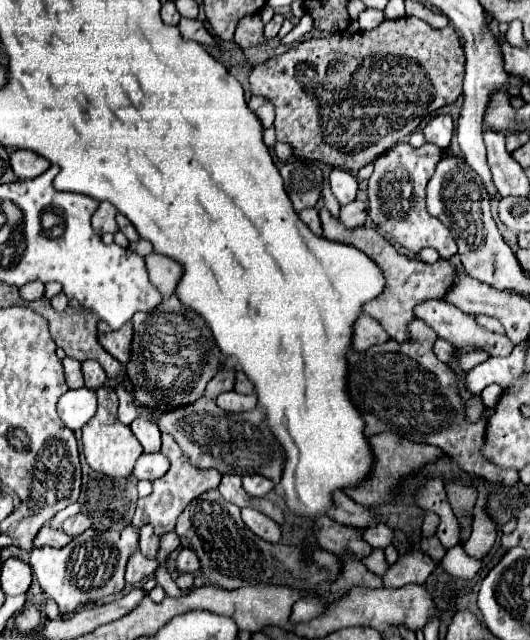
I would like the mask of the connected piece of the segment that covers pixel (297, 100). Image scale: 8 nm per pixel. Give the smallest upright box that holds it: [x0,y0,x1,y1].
[250,16,464,172]

